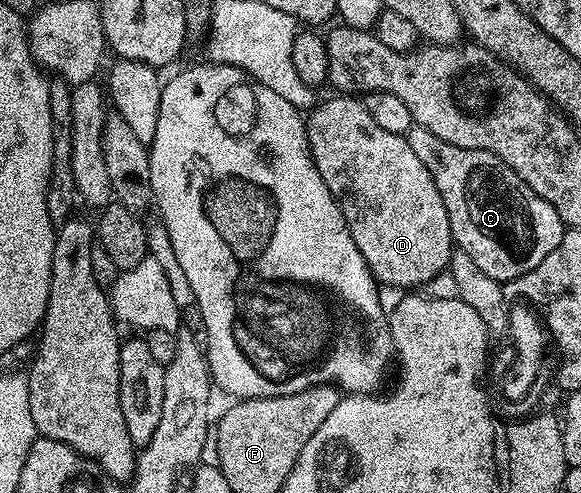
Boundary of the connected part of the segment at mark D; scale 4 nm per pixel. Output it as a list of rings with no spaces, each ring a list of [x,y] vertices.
[[[334,97],[338,98],[319,101],[306,118],[306,135],[316,168],[324,184],[328,184],[328,192],[332,192],[352,240],[356,240],[356,248],[360,248],[360,256],[364,256],[375,279],[383,287],[425,287],[432,276],[447,273],[450,257],[456,249],[440,188],[436,188],[436,180],[428,172],[424,160],[412,152],[409,137],[380,128],[357,97]]]

